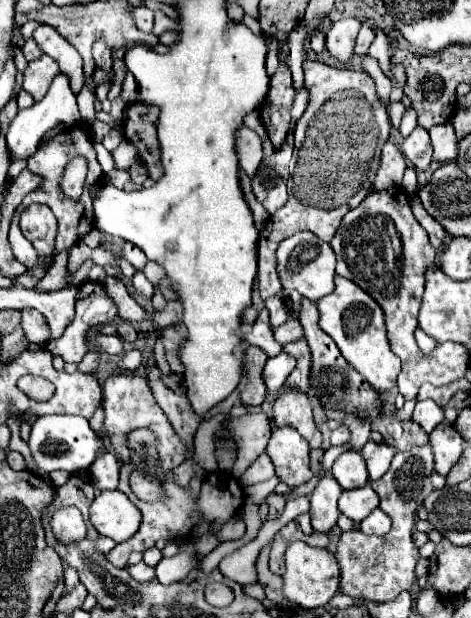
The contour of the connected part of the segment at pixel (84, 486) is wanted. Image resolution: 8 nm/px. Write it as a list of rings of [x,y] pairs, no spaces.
[[[70,476],[70,480],[58,488],[58,496],[52,502],[52,508],[60,506],[76,506],[84,520],[88,520],[88,506],[94,500],[94,486],[86,480],[80,480],[78,476]]]

